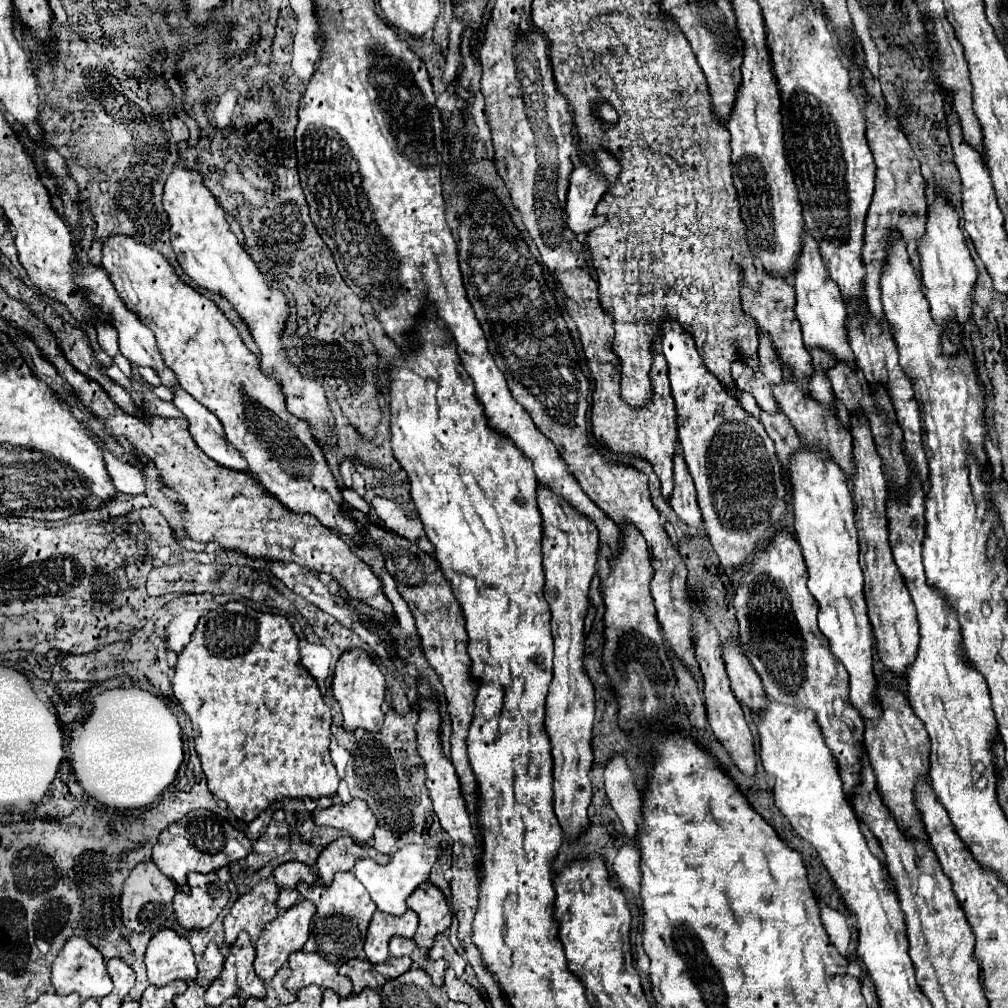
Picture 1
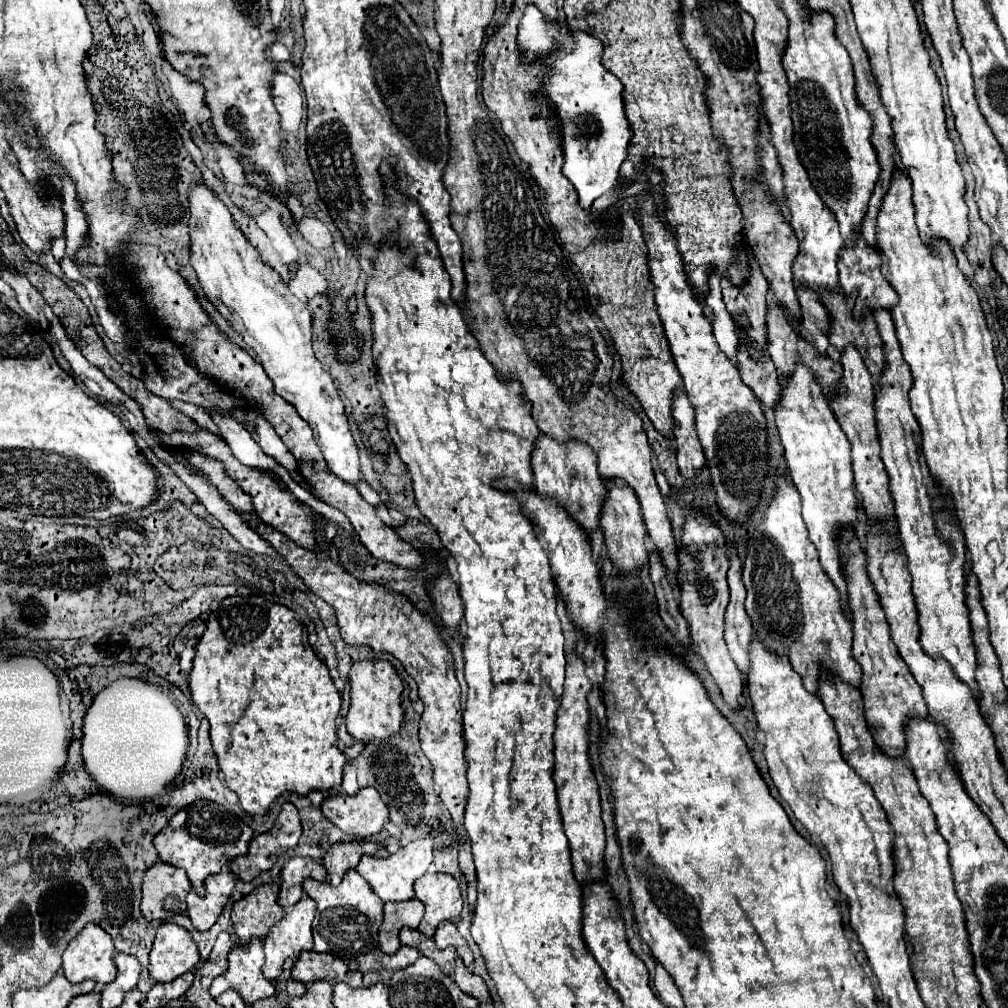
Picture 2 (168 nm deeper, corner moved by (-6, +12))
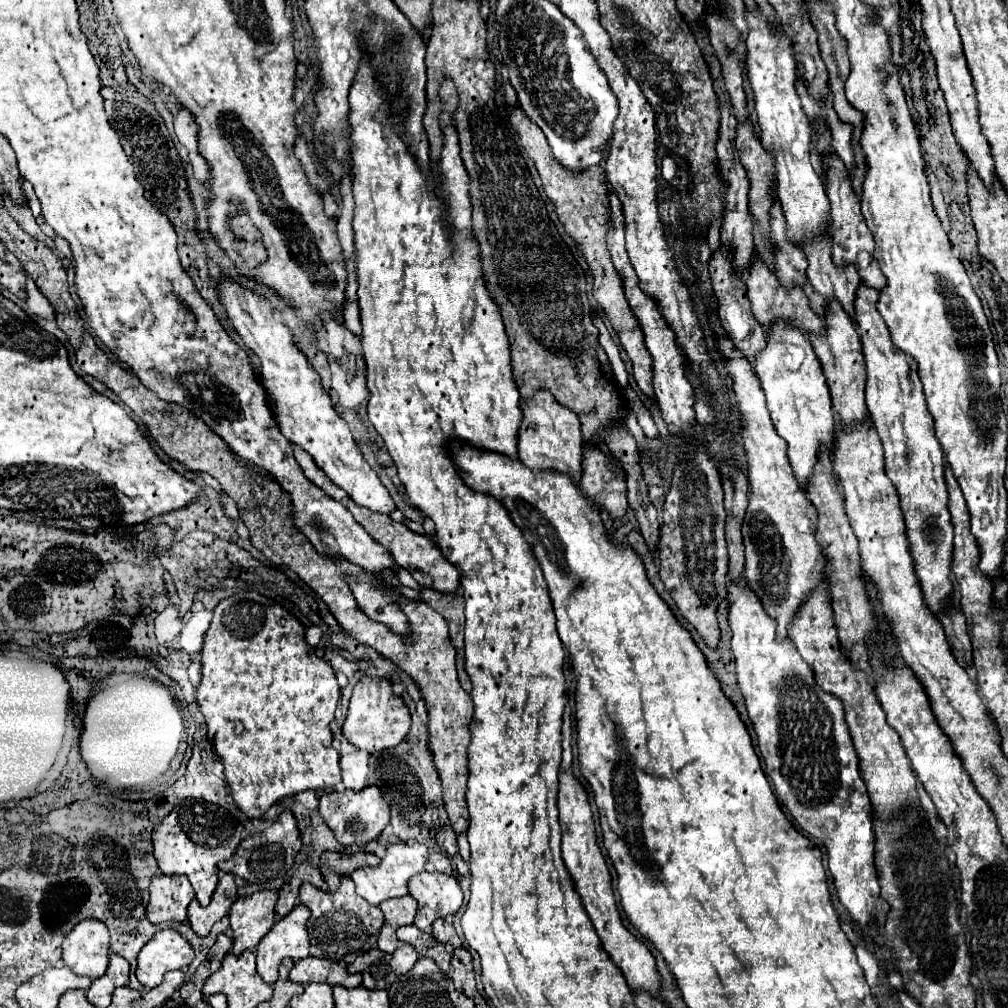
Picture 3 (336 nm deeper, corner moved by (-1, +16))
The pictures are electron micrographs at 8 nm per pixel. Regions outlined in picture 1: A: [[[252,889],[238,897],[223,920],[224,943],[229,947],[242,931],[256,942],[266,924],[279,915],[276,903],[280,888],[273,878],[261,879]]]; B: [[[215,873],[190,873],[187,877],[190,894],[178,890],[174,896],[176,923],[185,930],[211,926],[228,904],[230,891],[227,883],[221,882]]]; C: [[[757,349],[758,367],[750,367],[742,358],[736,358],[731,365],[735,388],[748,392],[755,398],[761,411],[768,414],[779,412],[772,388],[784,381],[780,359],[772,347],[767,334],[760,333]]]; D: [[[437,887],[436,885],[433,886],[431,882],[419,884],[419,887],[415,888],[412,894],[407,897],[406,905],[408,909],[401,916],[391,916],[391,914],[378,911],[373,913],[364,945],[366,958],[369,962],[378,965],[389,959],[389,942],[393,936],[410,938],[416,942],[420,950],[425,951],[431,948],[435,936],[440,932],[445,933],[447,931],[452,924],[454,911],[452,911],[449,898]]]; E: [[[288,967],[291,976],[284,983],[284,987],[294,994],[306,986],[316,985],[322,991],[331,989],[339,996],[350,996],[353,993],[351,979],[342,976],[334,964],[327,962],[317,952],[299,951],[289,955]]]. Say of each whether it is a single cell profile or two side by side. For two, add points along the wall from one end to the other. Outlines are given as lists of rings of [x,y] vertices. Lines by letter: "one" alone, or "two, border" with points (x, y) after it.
A: one
B: one
C: one
D: two, border (408, 909), (411, 909), (417, 917), (417, 927), (412, 938)
E: one

